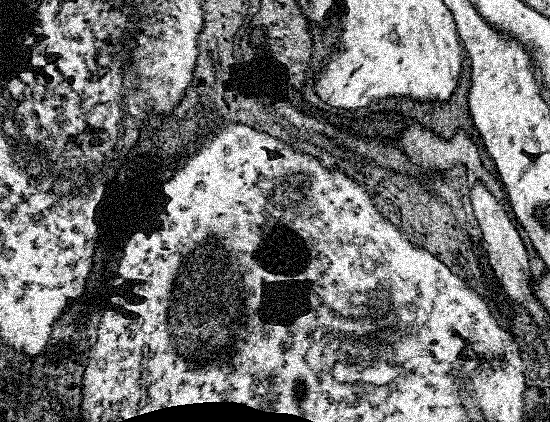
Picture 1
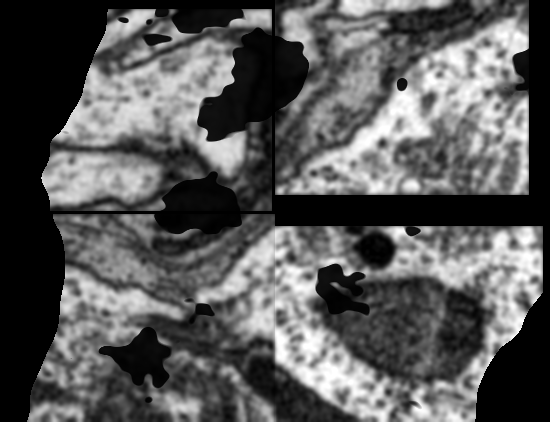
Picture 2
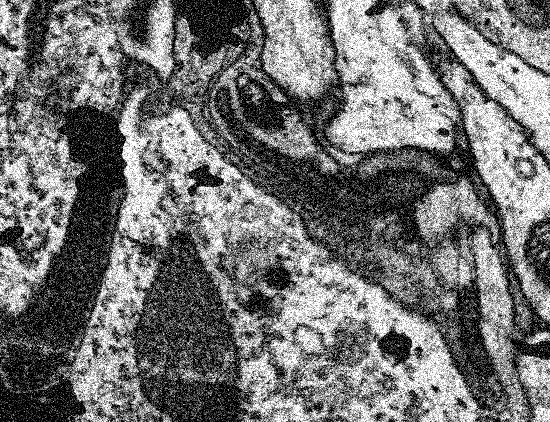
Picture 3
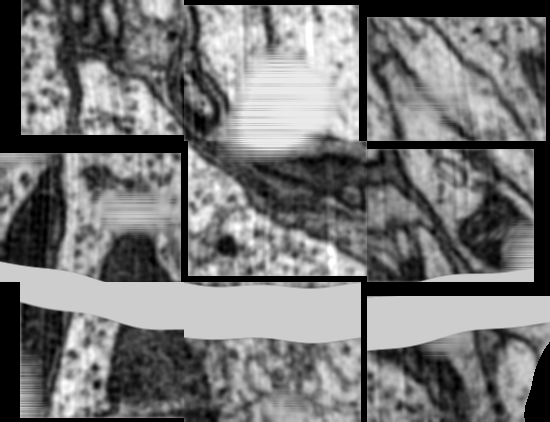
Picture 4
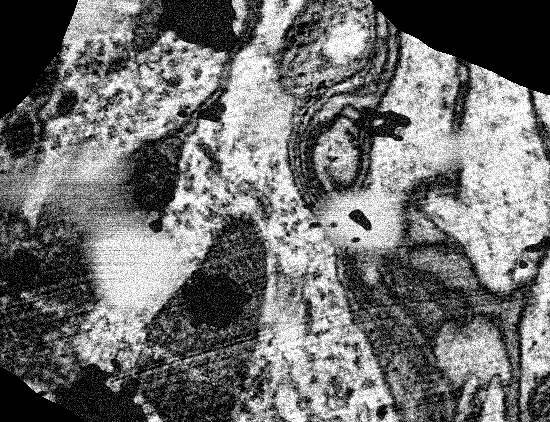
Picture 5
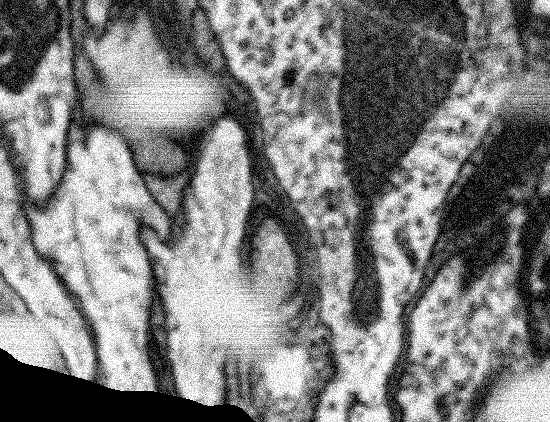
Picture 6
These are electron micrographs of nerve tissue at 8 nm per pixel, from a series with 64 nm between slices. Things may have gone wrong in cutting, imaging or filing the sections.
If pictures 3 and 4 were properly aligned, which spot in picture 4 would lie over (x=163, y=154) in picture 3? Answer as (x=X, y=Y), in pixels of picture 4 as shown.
(x=115, y=159)

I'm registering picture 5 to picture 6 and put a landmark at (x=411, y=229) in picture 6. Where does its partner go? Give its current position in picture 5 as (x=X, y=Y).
(x=200, y=169)

